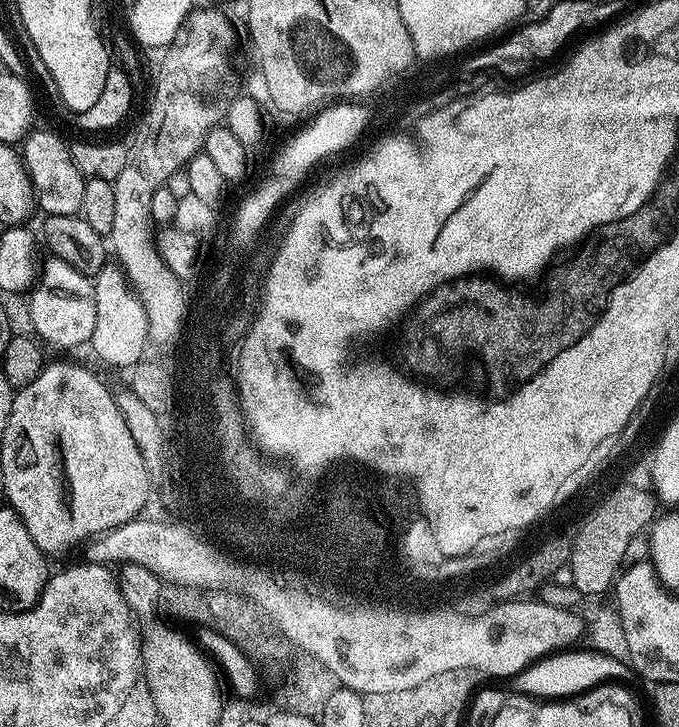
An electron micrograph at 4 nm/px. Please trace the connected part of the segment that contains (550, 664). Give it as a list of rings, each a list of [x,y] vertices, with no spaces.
[[[593,648],[577,650],[562,650],[553,653],[524,668],[514,680],[517,690],[530,695],[527,696],[530,698],[560,700],[575,697],[608,681],[619,681],[618,678],[635,679],[635,669],[627,661],[615,659]]]

